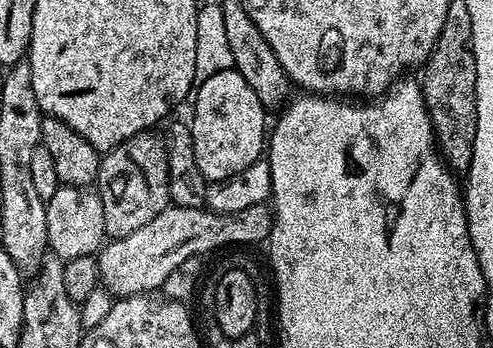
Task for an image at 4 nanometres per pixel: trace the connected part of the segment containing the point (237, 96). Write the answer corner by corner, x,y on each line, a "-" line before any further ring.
233,68
211,74
202,84
196,85
195,99
192,104
191,127
195,146
195,166
207,182
231,178
231,174
239,174
239,170
247,170
247,166
262,159
267,148
267,120
265,124
267,110
259,102
259,98
255,98
255,90
251,90
251,86
247,86
243,74
239,74

